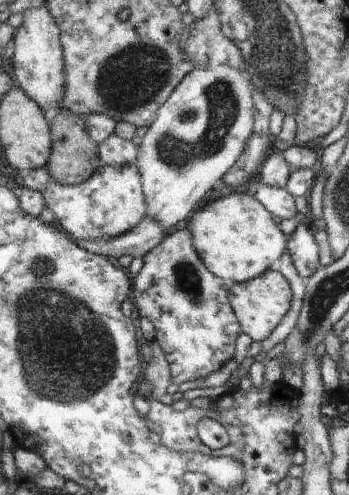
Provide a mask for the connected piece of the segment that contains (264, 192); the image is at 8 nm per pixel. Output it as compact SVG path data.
M257 178L252 181L247 193L257 198L273 216L280 219L291 219L299 216L297 202L286 189L268 186L260 178Z

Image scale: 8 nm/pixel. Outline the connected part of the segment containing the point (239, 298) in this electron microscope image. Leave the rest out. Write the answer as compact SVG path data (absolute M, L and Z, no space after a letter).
M275 269L245 283L232 283L230 288L231 305L235 315L238 316L243 333L250 336L253 341L261 342L273 334L273 330L281 324L281 320L291 310L293 290L289 280Z

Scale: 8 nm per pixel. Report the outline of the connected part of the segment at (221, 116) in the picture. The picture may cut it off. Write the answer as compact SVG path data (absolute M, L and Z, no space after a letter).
M222 63L213 67L197 67L182 81L171 99L159 110L155 123L148 128L140 144L140 162L136 167L142 175L148 203L148 216L171 232L184 225L185 218L207 198L219 182L232 170L246 152L247 142L254 134L254 85L246 71Z

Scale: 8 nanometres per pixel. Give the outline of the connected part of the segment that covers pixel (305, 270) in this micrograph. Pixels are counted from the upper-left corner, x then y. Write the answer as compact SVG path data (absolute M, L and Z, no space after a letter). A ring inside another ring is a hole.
M308 220L301 222L292 236L289 237L288 253L292 257L298 274L304 281L312 278L323 268L320 260L320 249Z

